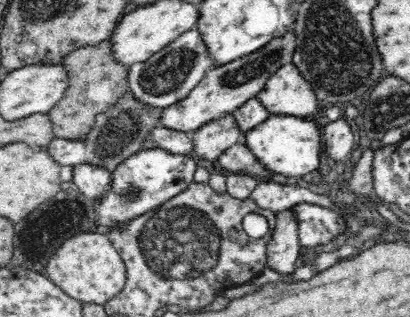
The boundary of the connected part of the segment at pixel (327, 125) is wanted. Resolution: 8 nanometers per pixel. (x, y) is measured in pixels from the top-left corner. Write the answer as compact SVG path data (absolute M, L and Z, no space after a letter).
M344 115L337 121L326 122L322 120L322 145L325 153L337 163L345 160L351 153L354 135L349 124L346 123Z

